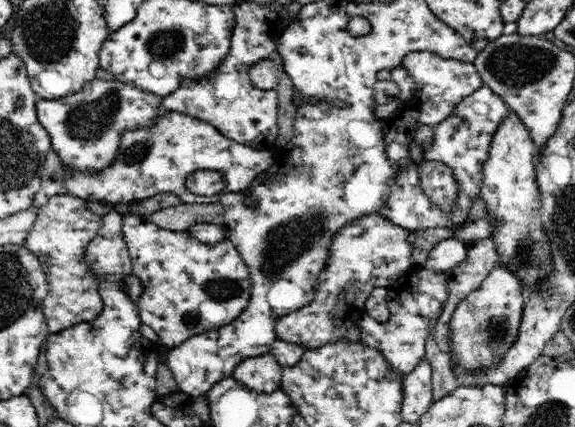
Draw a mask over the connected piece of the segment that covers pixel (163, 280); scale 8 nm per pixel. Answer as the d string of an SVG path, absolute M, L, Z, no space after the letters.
M138 214L124 215L122 237L131 258L132 274L142 286L137 300L139 316L158 334L163 347L177 347L191 336L231 324L247 308L250 301L250 274L239 251L228 238L219 240L215 245L205 245L188 231L159 228Z

